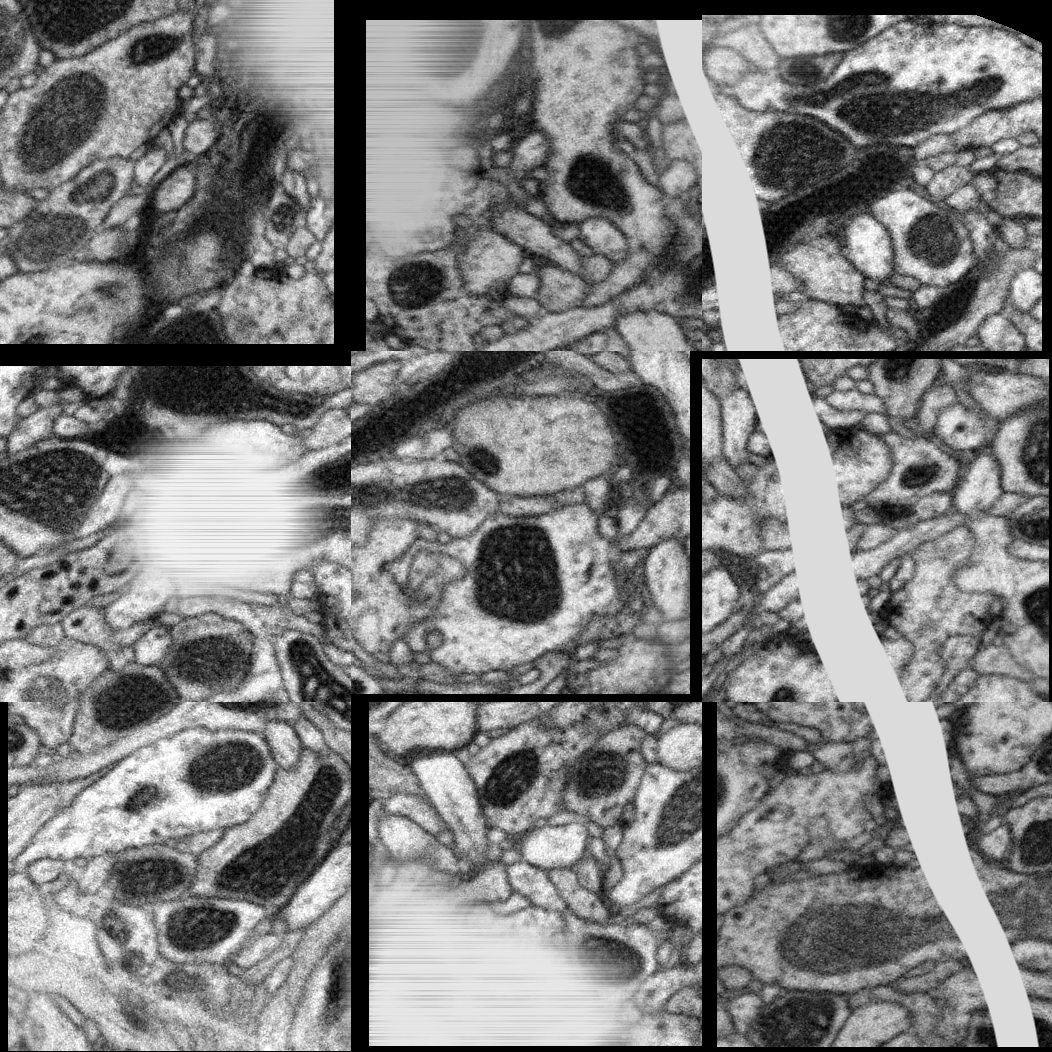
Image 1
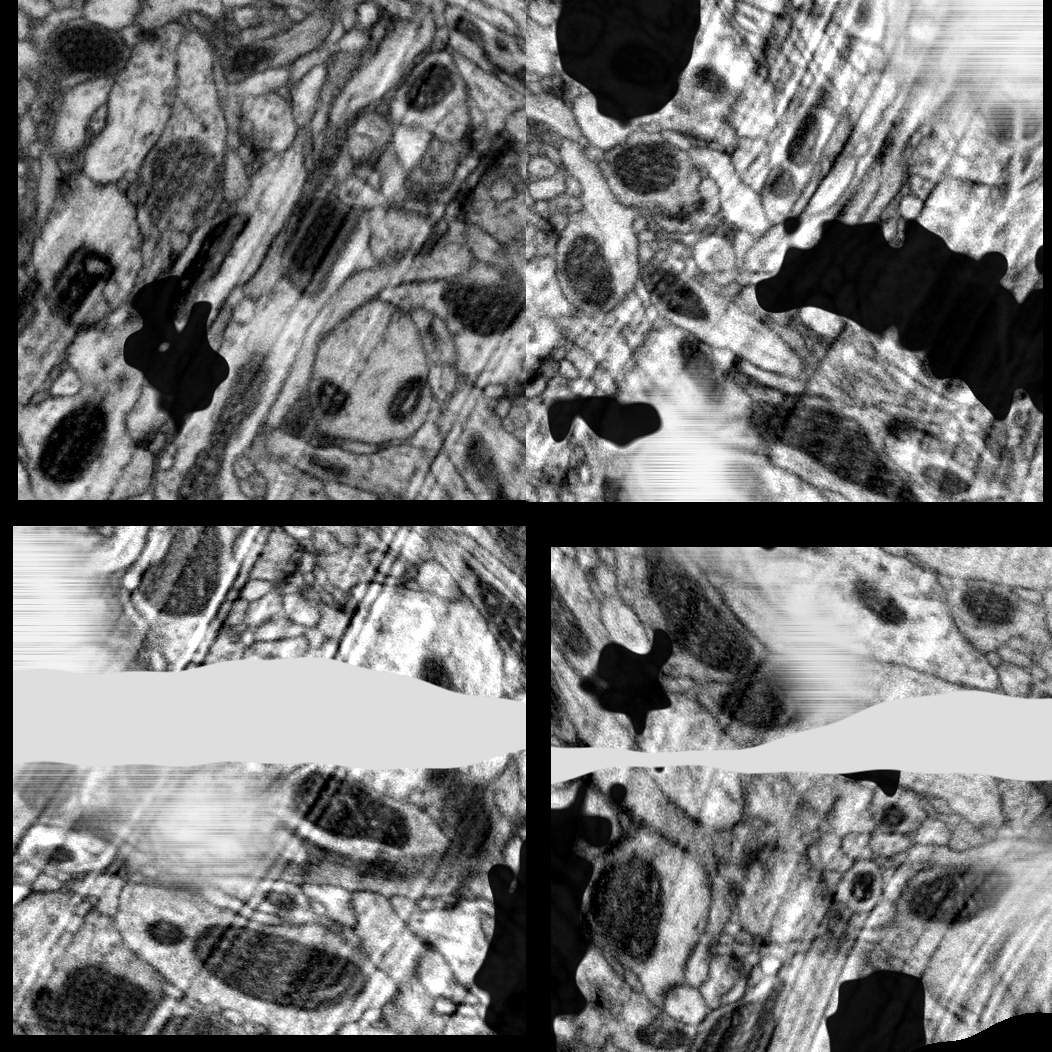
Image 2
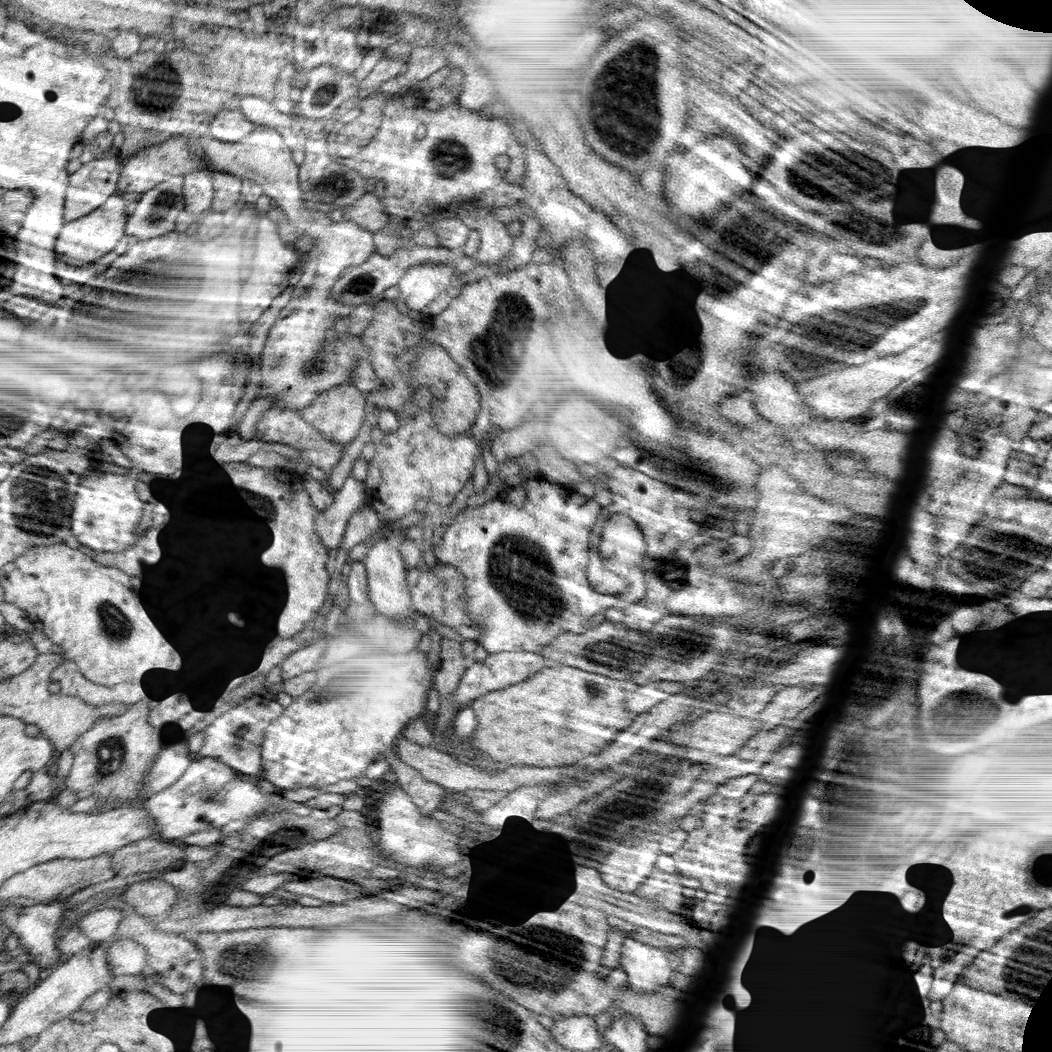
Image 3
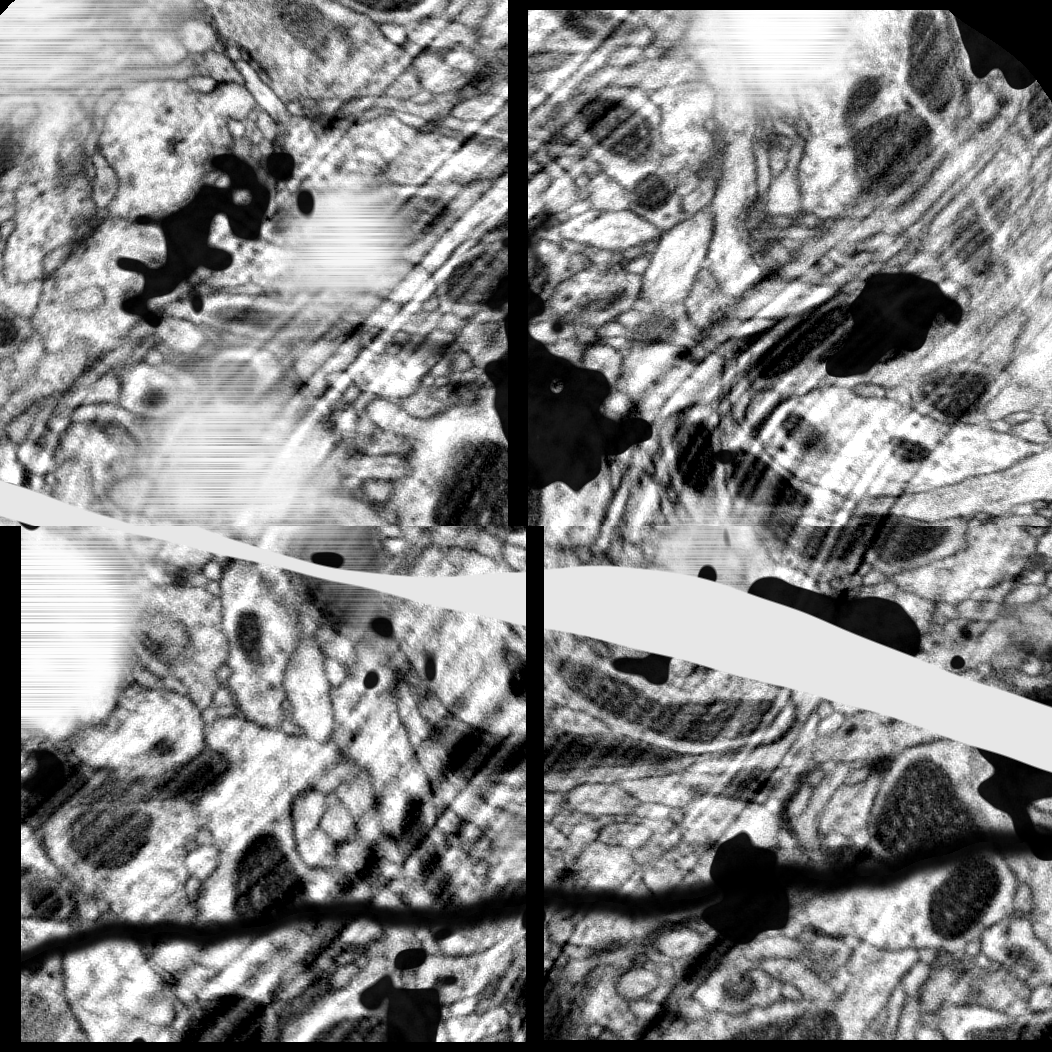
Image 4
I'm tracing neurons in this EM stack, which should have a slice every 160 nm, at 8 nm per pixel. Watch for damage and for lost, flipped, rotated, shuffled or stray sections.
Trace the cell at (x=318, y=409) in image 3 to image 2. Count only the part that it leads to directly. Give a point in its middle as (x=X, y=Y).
(x=605, y=126)

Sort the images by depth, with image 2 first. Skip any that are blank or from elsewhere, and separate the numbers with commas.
2, 4, 1, 3

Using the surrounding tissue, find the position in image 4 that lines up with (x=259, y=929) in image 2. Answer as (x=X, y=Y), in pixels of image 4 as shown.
(x=736, y=1032)

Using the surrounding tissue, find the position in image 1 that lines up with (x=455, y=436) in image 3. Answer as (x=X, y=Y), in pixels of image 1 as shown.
(x=595, y=706)

